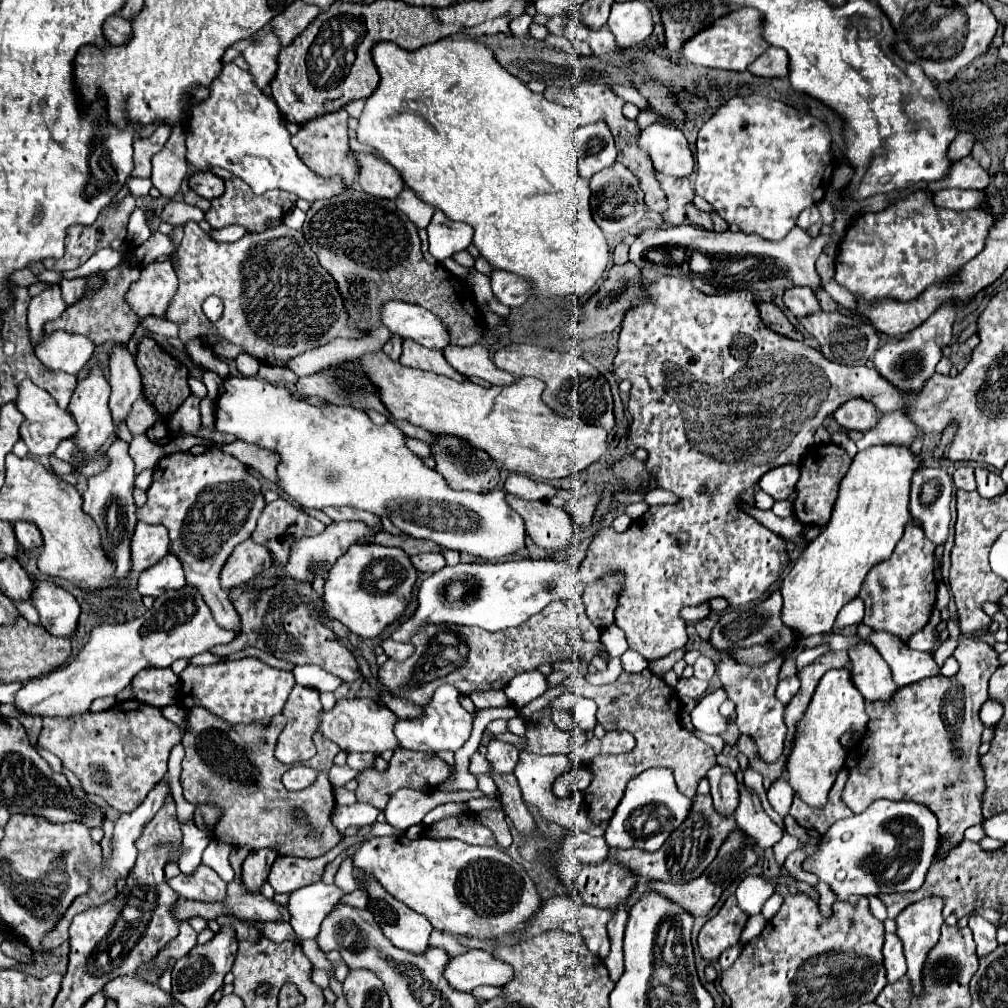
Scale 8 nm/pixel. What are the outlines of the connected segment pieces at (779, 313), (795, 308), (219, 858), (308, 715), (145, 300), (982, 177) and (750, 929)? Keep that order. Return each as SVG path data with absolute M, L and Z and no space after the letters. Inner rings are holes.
M759 302L759 314L761 314L763 324L769 330L773 330L773 332L777 332L777 334L781 334L785 338L791 338L791 340L803 340L803 334L787 320L787 316L783 314L783 310L777 308L775 304Z
M807 286L787 288L783 294L783 302L793 312L793 316L803 316L803 314L809 314L811 310L819 310L819 302L813 290Z
M213 839L202 855L202 863L213 868L226 883L235 878L235 872L228 859L232 849L232 846Z
M297 684L289 694L283 714L287 716L287 726L275 746L275 758L283 764L311 760L316 754L313 734L319 728L319 714L323 714L319 692Z
M167 258L165 262L145 264L141 278L135 282L135 286L131 284L125 298L139 318L145 318L149 314L163 318L175 290L177 274L171 266L171 258Z
M971 156L953 162L951 174L943 182L933 182L929 184L929 190L939 190L939 188L963 188L963 190L985 190L987 184L991 182L989 170L981 168L977 160Z
M761 914L751 916L749 922L747 922L747 926L745 926L745 930L743 930L743 934L741 934L741 942L747 944L751 938L755 938L755 936L765 928L765 922L767 922L767 920L765 920Z

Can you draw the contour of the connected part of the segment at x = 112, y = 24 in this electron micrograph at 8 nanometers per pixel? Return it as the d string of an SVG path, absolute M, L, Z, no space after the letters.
M111 16L105 22L105 34L109 42L113 42L115 46L121 46L131 38L131 22L121 16Z

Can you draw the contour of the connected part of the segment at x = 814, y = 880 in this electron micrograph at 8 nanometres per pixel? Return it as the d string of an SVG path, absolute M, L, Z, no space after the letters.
M797 848L797 850L793 852L793 854L789 854L789 858L785 860L784 867L797 880L803 881L803 882L809 883L810 885L815 886L819 882L819 878L817 878L817 876L815 876L814 874L805 872L801 868L803 858L805 858L805 852Z

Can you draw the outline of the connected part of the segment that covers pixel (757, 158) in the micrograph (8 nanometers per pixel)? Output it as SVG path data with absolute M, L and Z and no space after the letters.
M735 96L699 130L695 192L703 196L713 206L713 212L725 218L729 226L737 226L745 234L761 234L767 240L781 240L795 228L801 210L817 204L831 186L835 166L829 146L829 130L819 118L771 98Z

